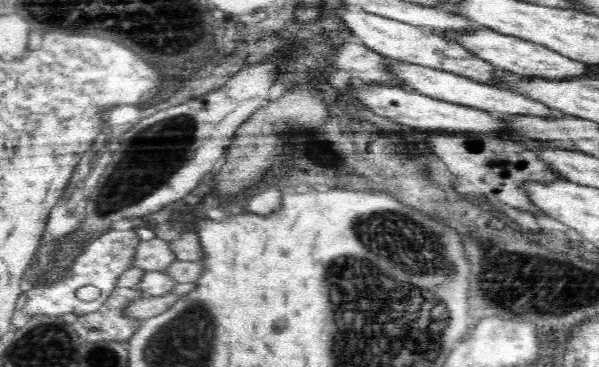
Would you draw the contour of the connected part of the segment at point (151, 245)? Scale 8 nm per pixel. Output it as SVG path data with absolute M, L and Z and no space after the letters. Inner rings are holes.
M155 237L148 241L140 241L136 246L132 267L146 271L161 271L176 262L175 253L169 247L169 241Z

